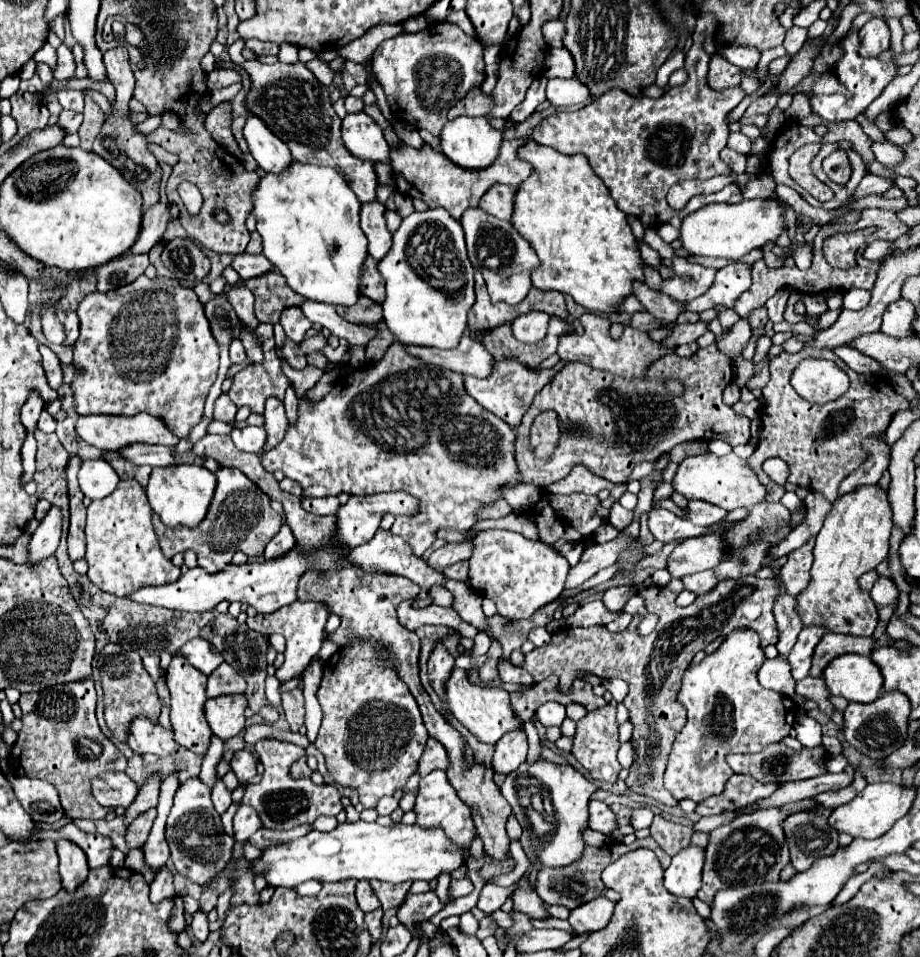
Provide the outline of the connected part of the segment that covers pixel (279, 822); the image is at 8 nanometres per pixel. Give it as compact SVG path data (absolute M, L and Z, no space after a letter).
M262 739L256 743L256 753L264 765L264 775L258 785L246 785L246 793L240 803L232 803L221 815L222 828L228 835L233 836L233 817L242 805L250 805L256 809L262 825L268 829L290 829L302 823L312 823L320 815L338 815L342 811L340 791L334 785L314 785L310 779L290 779L288 767L304 753L302 747L278 741L278 739Z

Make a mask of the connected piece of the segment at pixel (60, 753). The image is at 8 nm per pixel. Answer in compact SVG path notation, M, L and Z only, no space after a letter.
M76 681L74 685L58 685L40 693L24 693L18 705L22 709L22 731L10 749L14 773L52 783L60 793L66 817L106 817L112 807L102 807L94 799L92 779L106 771L126 771L126 757L96 723L94 681Z

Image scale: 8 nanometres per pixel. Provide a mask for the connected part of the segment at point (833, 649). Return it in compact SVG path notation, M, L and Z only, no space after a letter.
M828 631L814 649L810 677L820 677L826 663L838 655L844 655L844 653L870 655L874 645L876 645L874 637L854 637L854 635L842 635L842 633L838 635L838 633Z

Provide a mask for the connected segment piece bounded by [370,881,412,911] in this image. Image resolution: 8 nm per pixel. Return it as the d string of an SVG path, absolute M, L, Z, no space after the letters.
M370 881L376 897L380 899L382 903L382 909L392 909L392 907L398 907L402 901L404 901L404 895L408 893L412 881L404 881L404 883L398 883L398 885L386 885L384 881Z

